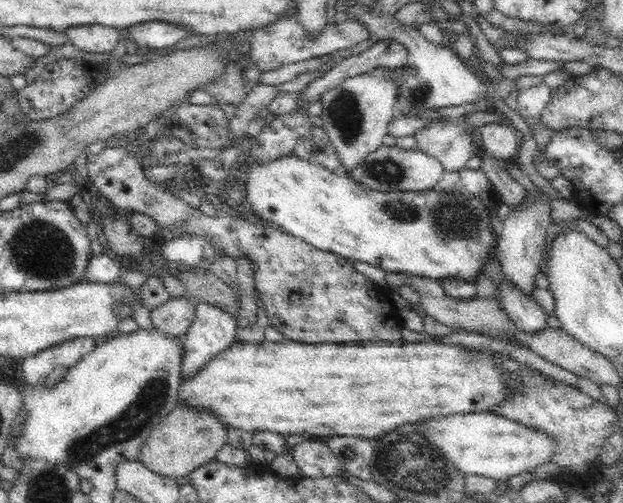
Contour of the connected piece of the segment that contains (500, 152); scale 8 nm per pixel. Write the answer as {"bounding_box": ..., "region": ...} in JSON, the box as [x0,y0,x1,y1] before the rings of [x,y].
{"bounding_box":[479,122,521,163],"region":[[[502,122],[486,123],[479,127],[483,147],[505,163],[516,160],[521,145],[520,133],[512,125]]]}

